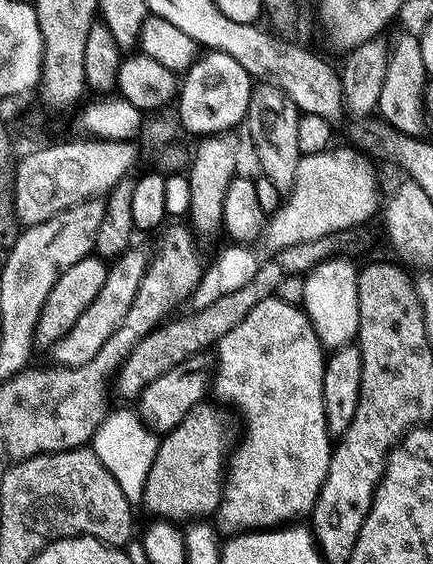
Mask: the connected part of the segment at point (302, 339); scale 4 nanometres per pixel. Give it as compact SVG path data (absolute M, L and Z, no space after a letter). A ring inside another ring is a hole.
M277 297L262 299L262 303L258 303L258 307L254 307L254 311L250 311L250 315L246 315L246 319L242 319L242 323L238 323L238 327L234 327L234 331L230 331L227 335L222 335L222 339L214 346L215 353L214 376L210 386L211 392L214 394L214 397L216 393L217 399L215 398L215 400L217 402L225 401L226 404L233 405L240 412L241 419L244 420L244 438L241 439L240 446L236 450L234 450L235 448L231 450L230 456L226 461L224 494L220 499L218 510L221 531L224 532L224 535L263 531L284 527L289 523L295 522L297 519L307 518L318 499L318 491L326 479L326 471L330 467L330 459L332 458L334 448L333 438L329 437L328 428L326 427L326 411L322 407L322 375L324 374L326 350L320 344L308 314L304 312L300 305L282 303L282 299Z

